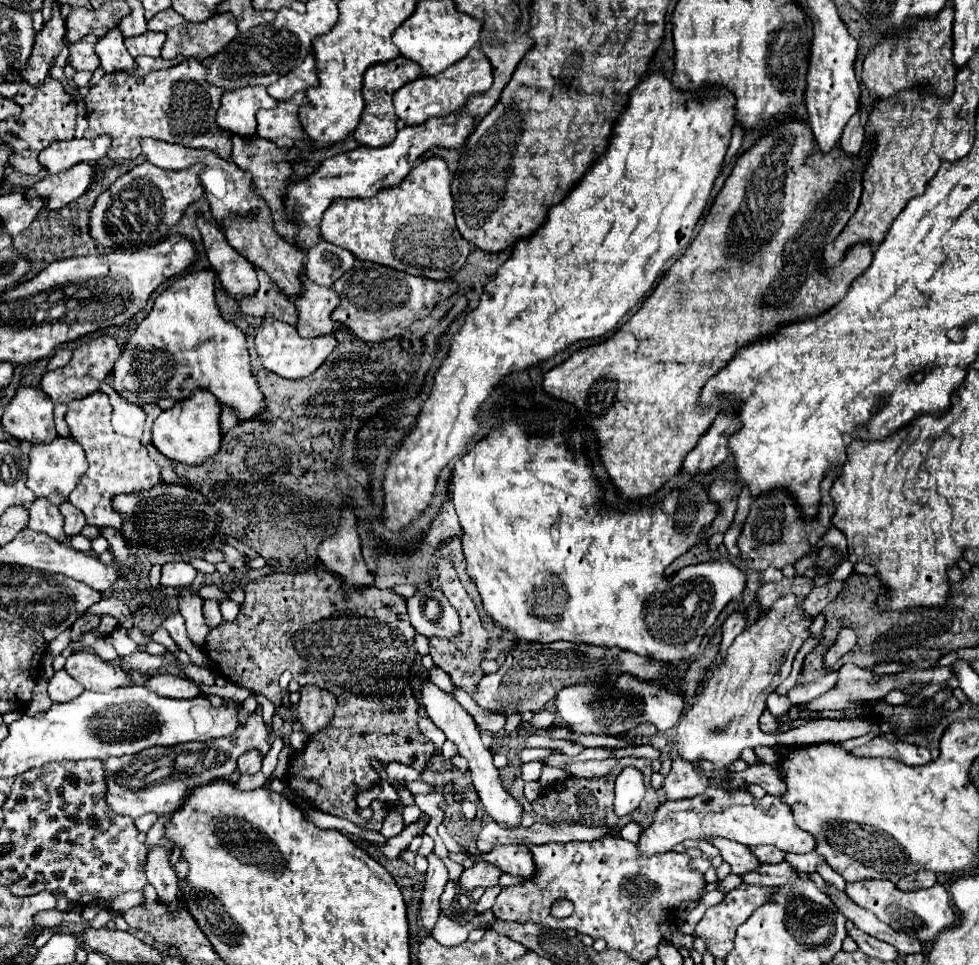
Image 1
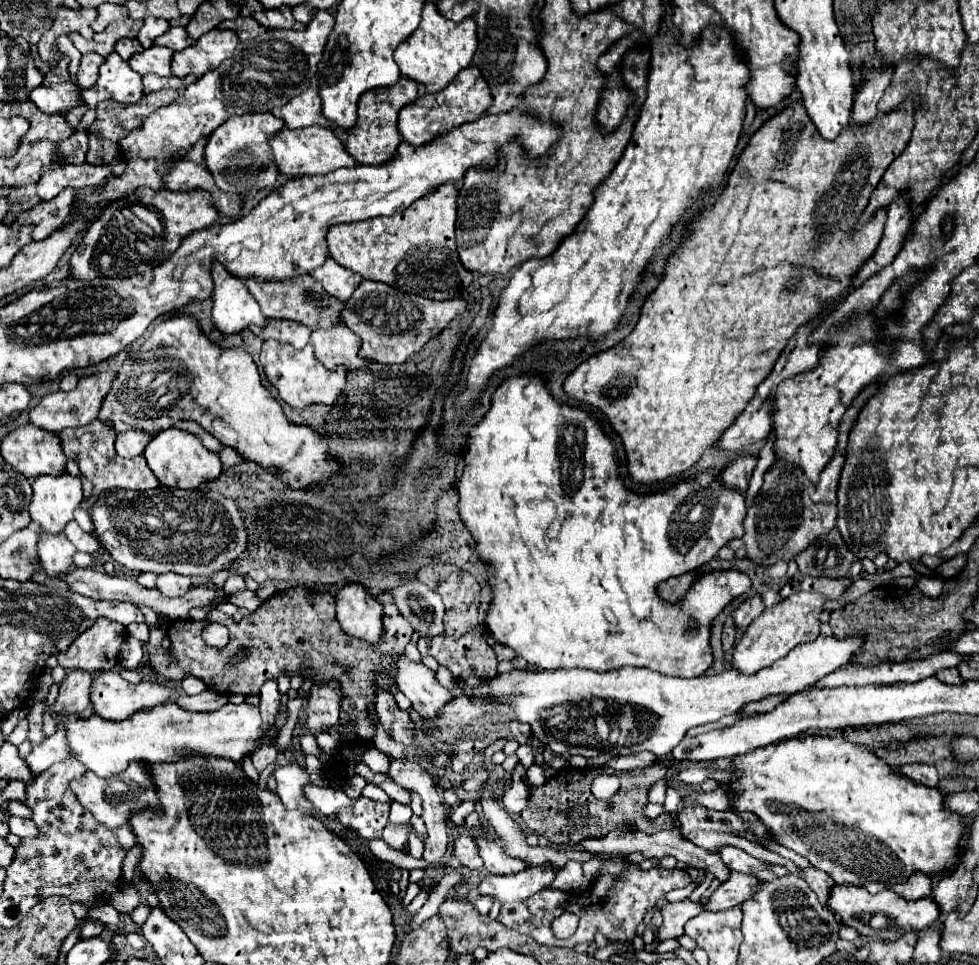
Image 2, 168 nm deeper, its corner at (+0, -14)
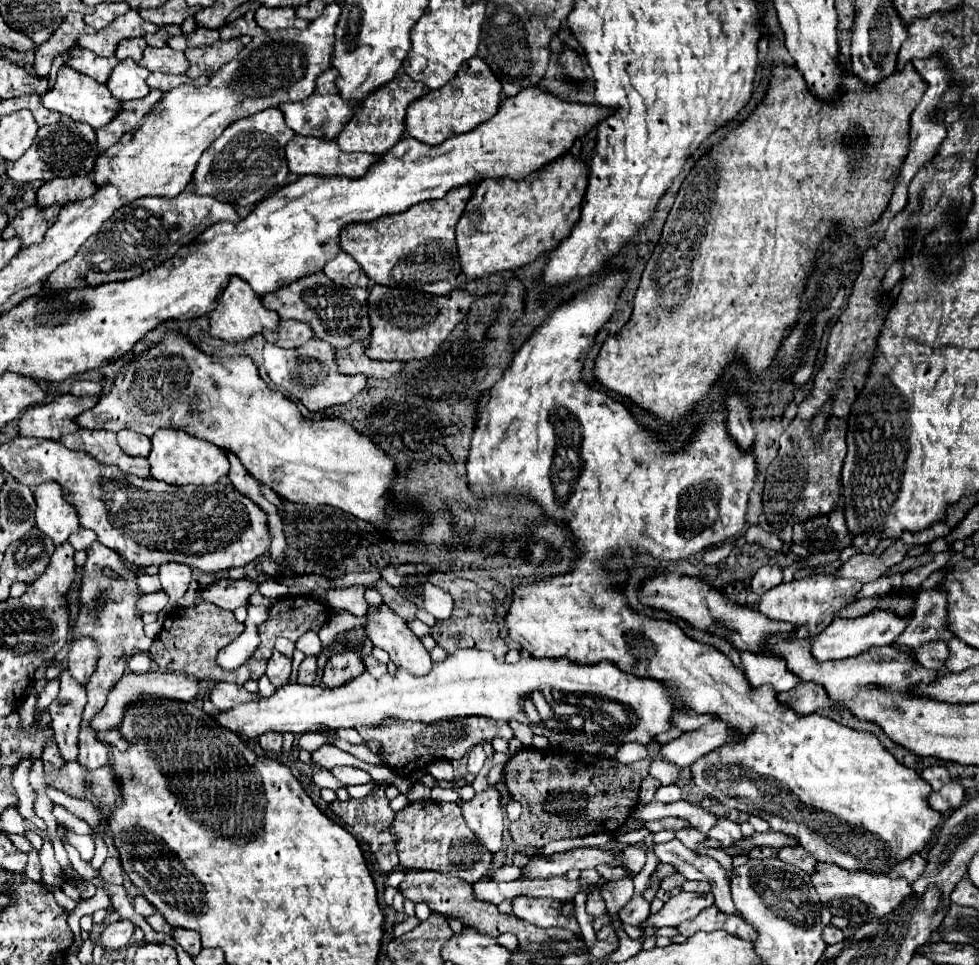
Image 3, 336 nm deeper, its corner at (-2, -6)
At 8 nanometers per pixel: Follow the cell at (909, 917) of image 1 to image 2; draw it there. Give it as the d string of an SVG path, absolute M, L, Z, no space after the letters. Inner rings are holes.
M835 884L829 892L827 906L839 918L841 924L855 928L861 936L881 936L885 940L895 940L899 934L911 930L919 932L931 926L939 918L939 908L931 898L907 900L901 898L901 894L895 894L893 890L881 890L877 894L869 894L863 886L853 886L853 884Z

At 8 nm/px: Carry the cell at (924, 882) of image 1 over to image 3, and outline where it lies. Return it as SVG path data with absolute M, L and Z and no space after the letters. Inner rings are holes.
M915 854L915 856L911 856L907 862L901 862L899 866L895 866L893 874L895 874L895 876L903 876L903 878L907 878L909 884L913 884L913 882L923 874L925 866L927 866L925 858L919 856L919 854Z

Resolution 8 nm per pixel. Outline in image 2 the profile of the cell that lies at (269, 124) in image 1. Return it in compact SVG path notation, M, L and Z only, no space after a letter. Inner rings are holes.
M307 126L307 128L297 128L297 130L289 130L283 128L277 136L273 136L269 140L273 154L275 154L275 162L279 166L279 172L285 176L313 176L313 174L329 174L337 168L351 168L357 162L353 162L353 158L345 152L343 142L327 128L323 126Z

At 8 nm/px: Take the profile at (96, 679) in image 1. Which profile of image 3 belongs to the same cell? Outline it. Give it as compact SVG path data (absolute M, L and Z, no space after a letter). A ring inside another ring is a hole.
M147 672L147 674L123 674L115 686L111 688L109 696L107 696L107 704L101 708L101 712L91 720L91 726L95 730L103 730L103 728L111 728L111 726L119 726L127 714L127 710L141 698L169 698L169 700L183 700L189 702L195 696L199 696L203 692L203 688L211 690L215 686L215 682L197 682L195 678L187 678L187 674L175 674L175 672Z

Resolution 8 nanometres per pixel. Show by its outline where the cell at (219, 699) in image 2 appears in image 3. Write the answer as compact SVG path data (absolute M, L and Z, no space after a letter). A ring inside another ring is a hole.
M219 682L213 690L211 690L211 702L213 706L217 706L219 710L229 710L231 706L237 706L239 702L247 702L251 698L259 698L259 694L251 694L247 692L243 686L239 684L229 684L229 682Z

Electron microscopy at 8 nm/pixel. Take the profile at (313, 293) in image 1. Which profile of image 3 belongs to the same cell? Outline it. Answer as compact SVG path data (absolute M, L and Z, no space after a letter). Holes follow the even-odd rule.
M357 340L347 348L335 348L335 362L343 374L363 374L375 378L389 378L401 370L401 362L379 362L367 358L363 340Z

